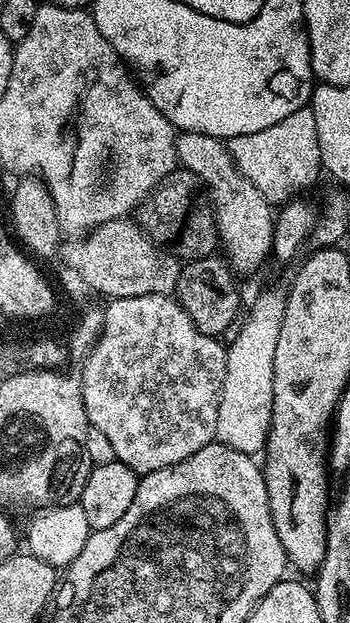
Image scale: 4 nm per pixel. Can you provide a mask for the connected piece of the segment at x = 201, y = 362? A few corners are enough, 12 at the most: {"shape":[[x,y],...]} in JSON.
{"shape":[[172,295],[109,300],[79,372],[138,474],[214,443],[226,345]]}

